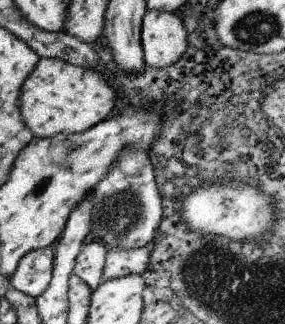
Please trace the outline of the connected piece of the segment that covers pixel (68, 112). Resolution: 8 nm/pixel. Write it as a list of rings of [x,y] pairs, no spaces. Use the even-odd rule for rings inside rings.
[[[41,58],[25,86],[21,88],[21,118],[33,138],[53,138],[61,134],[81,134],[83,130],[101,124],[111,114],[115,100],[113,88],[105,82],[99,70],[67,64],[59,58]]]

